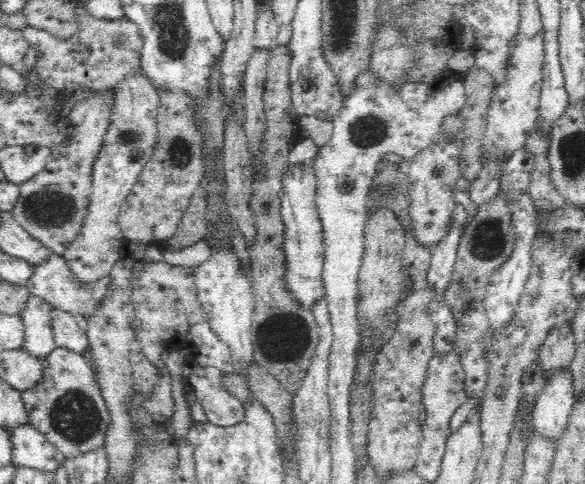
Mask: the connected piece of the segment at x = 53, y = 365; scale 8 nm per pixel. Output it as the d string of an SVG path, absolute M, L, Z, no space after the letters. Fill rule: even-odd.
M62 347L54 348L45 358L42 380L35 387L21 391L30 425L66 457L104 447L111 417L90 365L81 354Z

